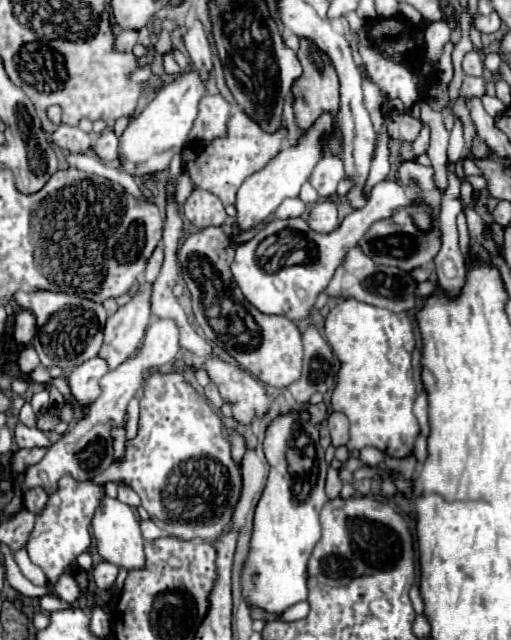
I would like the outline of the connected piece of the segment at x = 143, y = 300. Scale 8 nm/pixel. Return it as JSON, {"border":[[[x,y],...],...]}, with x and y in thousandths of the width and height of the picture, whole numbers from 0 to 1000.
{"border":[[[276,442],[260,467],[249,477],[233,480],[229,489],[221,489],[209,498],[205,533],[194,548],[194,558],[209,564],[213,577],[229,577],[237,567],[245,567],[276,536],[284,511],[292,508],[295,498],[292,464],[295,445]]]}

